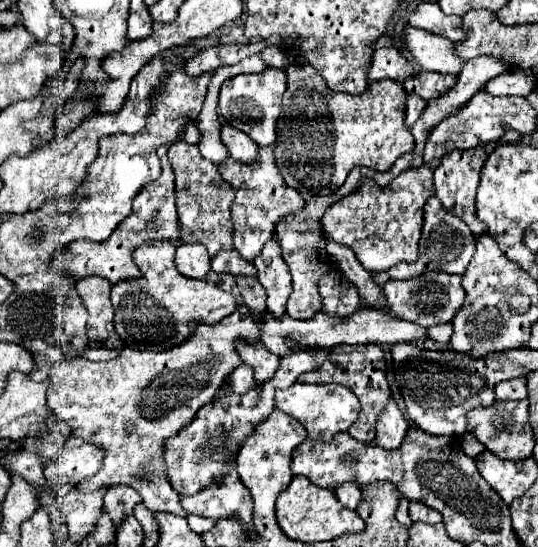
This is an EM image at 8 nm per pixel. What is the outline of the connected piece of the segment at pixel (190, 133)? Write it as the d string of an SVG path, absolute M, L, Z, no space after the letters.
M192 122L188 123L188 125L184 128L184 134L180 137L180 139L184 139L184 141L190 144L198 144L200 139L202 139L202 135L200 135L200 131L198 131L196 124Z

